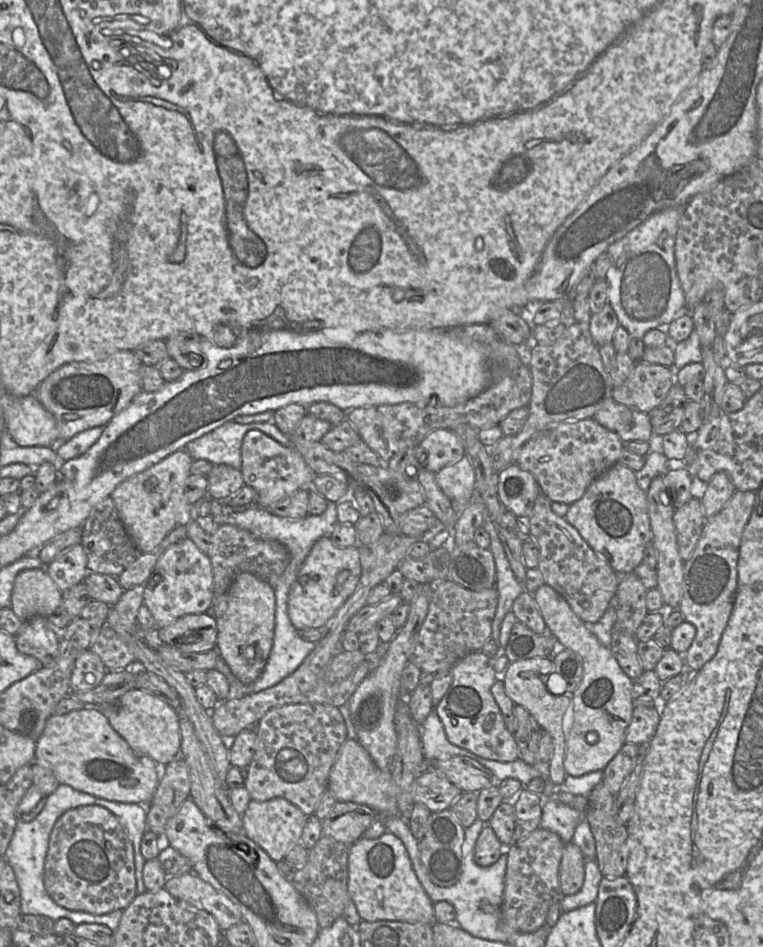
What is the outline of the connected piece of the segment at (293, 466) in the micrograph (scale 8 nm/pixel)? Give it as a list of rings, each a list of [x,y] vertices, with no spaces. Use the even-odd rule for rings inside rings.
[[[259,430],[246,433],[241,446],[241,474],[245,485],[258,493],[257,506],[267,509],[272,504],[292,495],[297,490],[310,490],[315,473],[306,464],[301,454],[293,447],[284,447]]]

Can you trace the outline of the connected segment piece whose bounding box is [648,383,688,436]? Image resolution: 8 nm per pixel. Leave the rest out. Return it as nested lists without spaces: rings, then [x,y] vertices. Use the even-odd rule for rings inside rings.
[[[675,383],[663,401],[648,413],[652,433],[664,436],[680,429],[687,402],[683,388]]]

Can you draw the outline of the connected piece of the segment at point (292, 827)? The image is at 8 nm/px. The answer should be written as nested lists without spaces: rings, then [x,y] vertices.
[[[277,797],[268,801],[250,800],[241,816],[245,835],[259,845],[275,862],[282,861],[294,846],[301,842],[307,816],[288,800]]]

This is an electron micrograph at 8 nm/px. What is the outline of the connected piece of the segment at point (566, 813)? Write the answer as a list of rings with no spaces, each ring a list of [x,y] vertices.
[[[543,799],[540,827],[556,833],[564,845],[572,842],[576,827],[585,820],[585,812],[575,810],[557,799]]]

